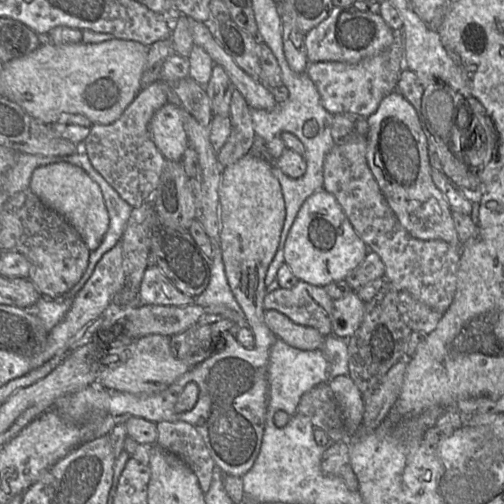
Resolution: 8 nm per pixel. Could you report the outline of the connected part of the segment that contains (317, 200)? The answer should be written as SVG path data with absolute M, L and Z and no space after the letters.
M319 190L304 201L296 215L284 244L284 263L299 281L324 287L344 280L367 253L366 244L356 234L336 198Z

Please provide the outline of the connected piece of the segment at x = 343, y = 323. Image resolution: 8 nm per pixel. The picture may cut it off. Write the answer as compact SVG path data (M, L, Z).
M355 292L333 300L331 333L340 338L351 337L362 322L364 304Z

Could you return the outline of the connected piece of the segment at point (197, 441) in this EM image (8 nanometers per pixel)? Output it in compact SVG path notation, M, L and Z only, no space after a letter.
M184 421L159 422L157 431L155 444L181 458L195 473L201 490L206 493L210 489L216 464L199 432Z

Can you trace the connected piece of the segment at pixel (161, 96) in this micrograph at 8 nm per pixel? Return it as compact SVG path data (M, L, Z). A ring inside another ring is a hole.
M160 78L141 89L117 120L110 124L93 124L85 138L85 152L94 168L133 207L151 199L167 161L151 139L148 129L152 116L166 103L166 83Z

